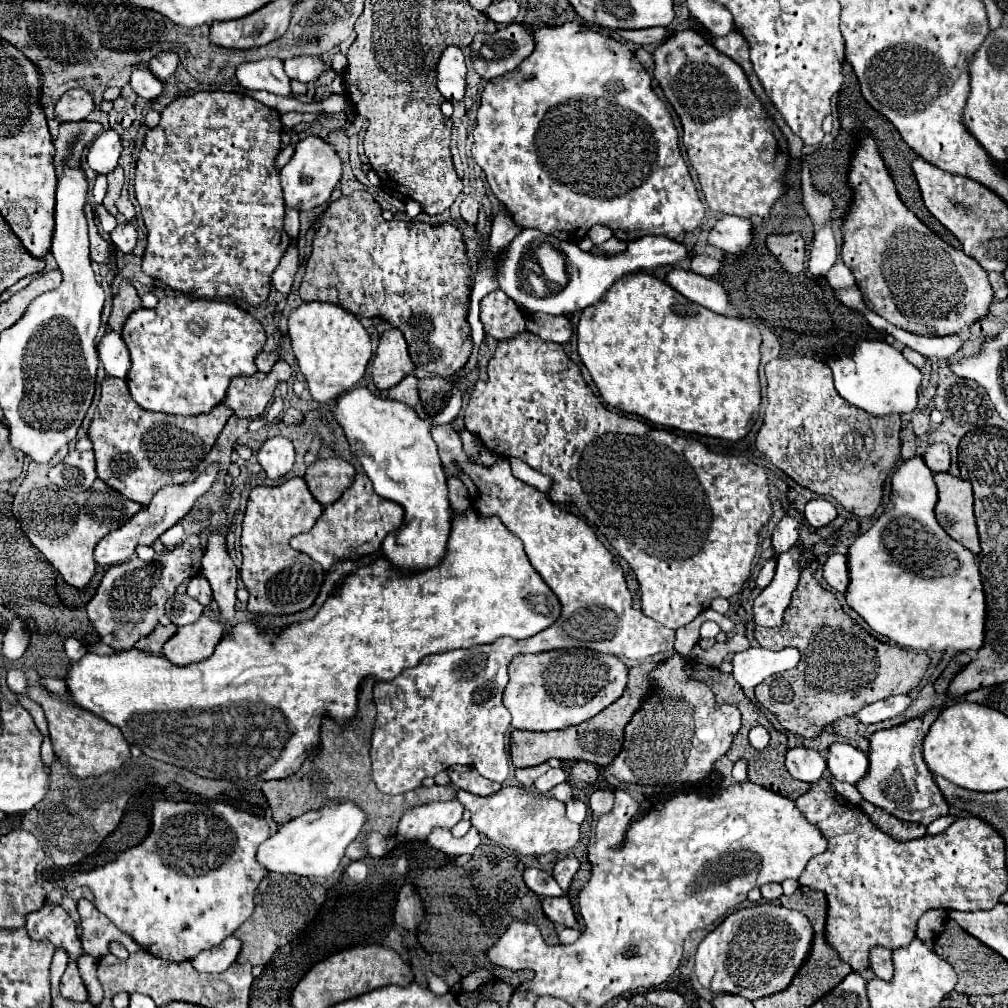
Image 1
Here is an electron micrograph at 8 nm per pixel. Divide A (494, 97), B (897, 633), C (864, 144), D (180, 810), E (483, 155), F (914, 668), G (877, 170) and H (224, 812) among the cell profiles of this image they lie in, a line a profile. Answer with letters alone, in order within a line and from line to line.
A E
B
C G
D H
F

